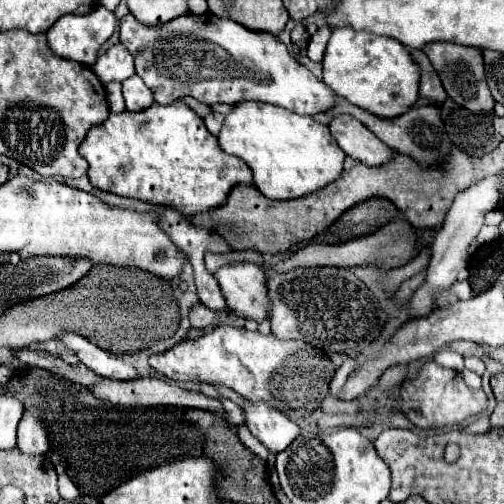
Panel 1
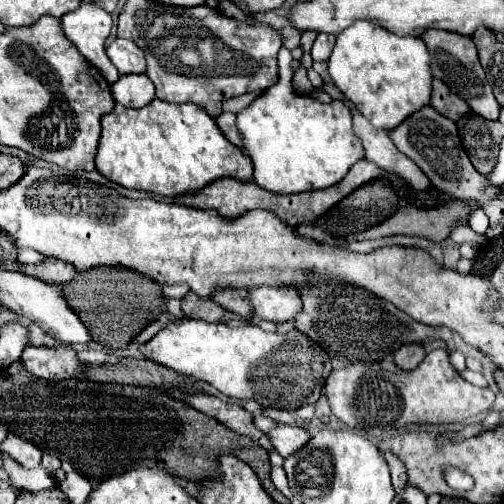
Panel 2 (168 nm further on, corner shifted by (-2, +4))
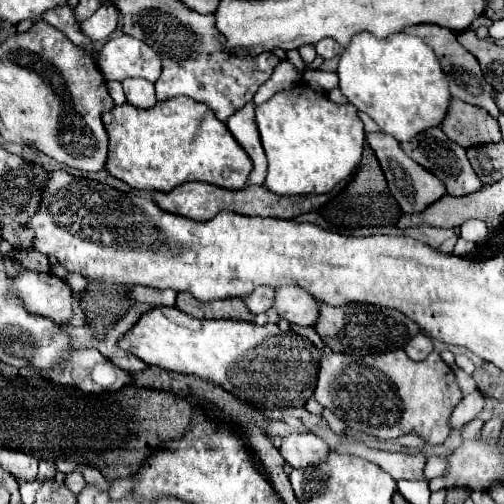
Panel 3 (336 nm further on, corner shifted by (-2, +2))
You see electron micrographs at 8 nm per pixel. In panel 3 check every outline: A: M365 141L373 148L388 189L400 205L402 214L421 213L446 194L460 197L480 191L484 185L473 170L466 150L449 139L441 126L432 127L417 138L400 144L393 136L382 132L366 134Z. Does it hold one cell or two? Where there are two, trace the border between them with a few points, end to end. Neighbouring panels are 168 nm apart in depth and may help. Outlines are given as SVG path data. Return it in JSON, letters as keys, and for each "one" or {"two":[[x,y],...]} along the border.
{"A":{"two":[[400,143],[402,150],[408,156],[432,172],[445,185],[447,193]]}}

